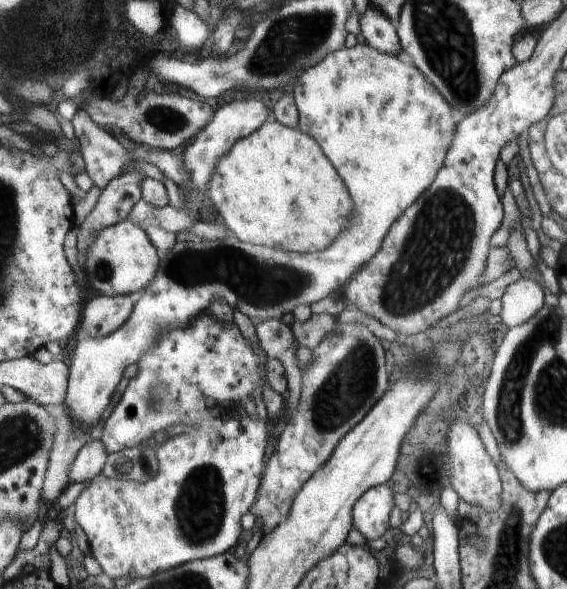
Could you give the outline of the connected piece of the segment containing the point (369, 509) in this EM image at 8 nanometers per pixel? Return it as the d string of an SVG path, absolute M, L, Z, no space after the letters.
M386 485L370 488L353 508L353 528L361 533L366 546L382 537L388 529L388 519L394 509L394 494Z

